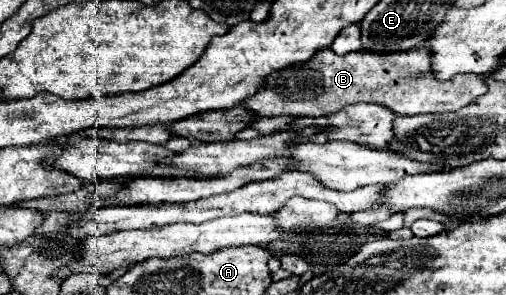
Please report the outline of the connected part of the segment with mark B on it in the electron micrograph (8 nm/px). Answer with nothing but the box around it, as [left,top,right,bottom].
[241,47,487,117]

